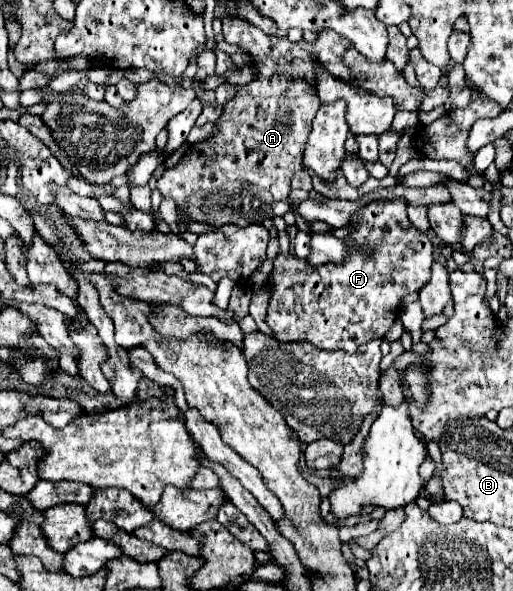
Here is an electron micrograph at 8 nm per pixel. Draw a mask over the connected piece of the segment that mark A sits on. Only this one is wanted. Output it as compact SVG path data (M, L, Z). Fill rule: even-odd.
M223 17L221 23L225 41L241 45L241 49L251 55L253 65L257 67L257 79L241 85L237 95L223 107L215 135L203 143L191 145L179 165L167 169L157 183L159 193L165 199L175 201L177 227L183 233L191 219L187 217L187 211L181 209L181 203L187 203L195 193L201 193L201 197L217 193L227 181L247 181L267 189L275 201L289 197L291 177L301 169L311 119L321 105L315 89L315 61L323 63L333 77L353 87L361 87L379 97L391 95L399 111L419 111L419 101L425 97L425 91L411 87L389 59L379 63L367 61L367 57L363 57L345 37L331 29L319 31L315 43L291 43L287 37L267 35L237 17Z

